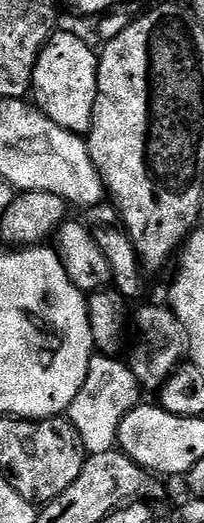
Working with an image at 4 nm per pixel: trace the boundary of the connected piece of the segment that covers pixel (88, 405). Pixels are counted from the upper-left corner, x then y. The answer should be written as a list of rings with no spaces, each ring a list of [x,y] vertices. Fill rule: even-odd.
[[[112,355],[93,356],[86,383],[82,383],[82,391],[74,399],[66,414],[67,420],[78,431],[84,444],[85,454],[110,453],[117,448],[116,436],[120,430],[122,419],[138,404],[138,386],[134,375],[128,370],[123,360]]]

